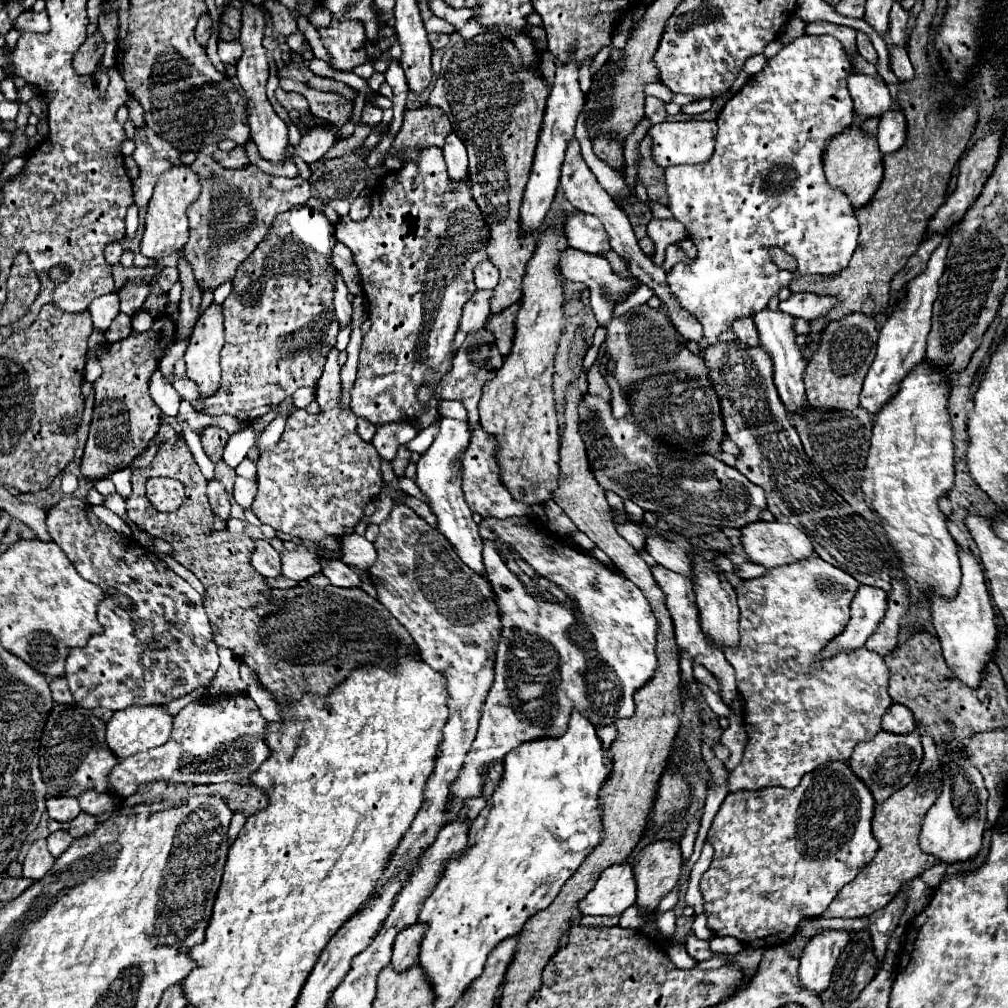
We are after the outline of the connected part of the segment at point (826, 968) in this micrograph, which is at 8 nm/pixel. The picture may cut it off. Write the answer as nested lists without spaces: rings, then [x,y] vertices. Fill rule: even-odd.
[[[826,931],[808,943],[800,957],[800,985],[814,995],[820,995],[824,989],[828,989],[832,971],[838,963],[838,957],[842,949],[848,943],[846,931]]]

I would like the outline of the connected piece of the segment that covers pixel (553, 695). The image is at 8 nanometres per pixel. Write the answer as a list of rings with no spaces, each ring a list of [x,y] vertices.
[[[528,517],[482,519],[480,535],[484,539],[484,565],[494,589],[502,619],[500,643],[496,647],[494,683],[482,707],[478,735],[466,753],[458,779],[452,783],[450,799],[470,799],[482,795],[484,765],[502,761],[504,755],[520,743],[560,737],[568,729],[572,711],[586,715],[592,725],[612,725],[632,715],[634,691],[640,689],[656,671],[656,617],[642,591],[620,573],[608,571],[580,551],[570,549],[556,535],[538,533]]]

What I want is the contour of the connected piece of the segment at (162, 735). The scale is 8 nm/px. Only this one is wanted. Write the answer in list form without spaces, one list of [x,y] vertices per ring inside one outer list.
[[[144,705],[144,707],[128,707],[120,709],[106,723],[106,743],[116,753],[118,759],[126,759],[130,755],[148,751],[168,741],[172,731],[172,715],[162,705]]]

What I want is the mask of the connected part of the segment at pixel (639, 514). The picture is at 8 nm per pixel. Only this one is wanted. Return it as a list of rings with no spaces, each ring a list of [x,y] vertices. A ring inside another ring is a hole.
[[[629,499],[624,500],[625,509],[631,520],[635,524],[640,524],[644,520],[644,511],[636,503]]]

